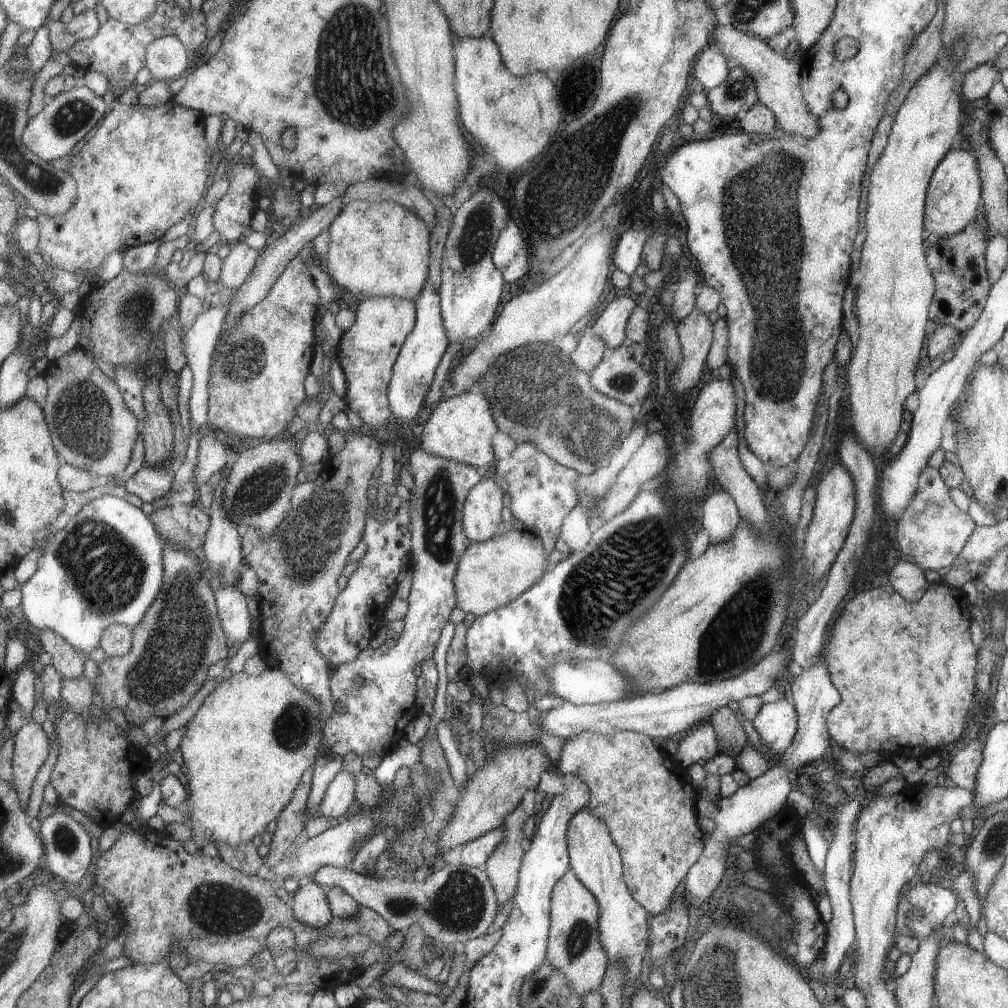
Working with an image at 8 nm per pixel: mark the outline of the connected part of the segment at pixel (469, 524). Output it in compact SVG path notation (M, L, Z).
M491 478L479 480L479 484L469 492L463 508L463 528L465 528L465 532L471 541L478 542L491 539L493 532L498 531L499 522L501 522L501 506L506 505L501 504L501 498L503 498L503 494Z

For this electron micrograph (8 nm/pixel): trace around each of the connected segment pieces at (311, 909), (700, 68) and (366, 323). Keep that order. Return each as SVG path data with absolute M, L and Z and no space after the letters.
M309 882L298 889L291 897L295 917L313 928L322 928L331 923L334 915L331 911L328 892L319 882Z
M709 44L695 62L693 77L698 80L704 90L711 90L721 84L729 75L732 63L723 52L717 48L717 44Z
M395 296L369 298L357 307L356 314L355 324L343 331L337 346L338 360L347 376L345 402L351 410L359 414L367 429L380 431L385 423L391 423L387 390L393 377L395 362L399 359L407 338L415 331L418 306L413 300Z

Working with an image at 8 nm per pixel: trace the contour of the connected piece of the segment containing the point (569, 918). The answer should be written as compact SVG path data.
M570 869L554 885L550 895L550 927L546 959L551 968L559 970L569 990L577 996L598 990L607 968L607 954L598 939L598 904L591 892L579 882Z

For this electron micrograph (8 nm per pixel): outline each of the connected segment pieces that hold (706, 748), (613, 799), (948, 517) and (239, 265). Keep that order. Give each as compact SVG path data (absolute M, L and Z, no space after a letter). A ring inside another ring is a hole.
M701 720L701 722L693 724L676 740L679 746L677 746L673 761L686 769L697 763L697 760L714 759L716 755L719 755L715 730L711 728L709 720Z
M584 731L563 742L554 768L585 782L590 792L585 810L607 825L619 849L627 889L642 908L655 915L667 907L675 886L698 861L703 834L695 820L696 802L683 802L683 780L663 764L665 756L651 760L651 740L632 731L611 735Z
M923 468L919 472L918 488L911 503L895 524L895 551L901 556L910 556L912 563L925 570L938 571L953 564L957 552L974 533L974 522L969 514L960 512L949 498L949 490L941 482L935 468Z
M242 240L231 244L229 254L223 259L220 284L237 291L254 272L261 254Z

